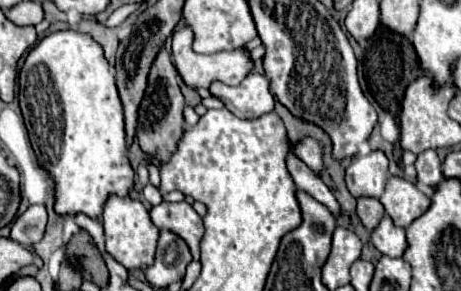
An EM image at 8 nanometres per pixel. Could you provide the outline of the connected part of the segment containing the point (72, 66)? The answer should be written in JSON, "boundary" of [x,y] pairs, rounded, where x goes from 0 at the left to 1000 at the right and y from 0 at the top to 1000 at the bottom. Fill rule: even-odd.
{"boundary":[[[128,103],[98,124],[76,165],[67,165],[41,247],[41,357],[85,564],[115,598],[124,632],[124,735],[180,729],[197,749],[215,749],[236,667],[280,667],[293,591],[275,543],[267,364],[258,351],[249,254],[236,234],[219,151],[206,144],[202,124],[167,103]]]}

